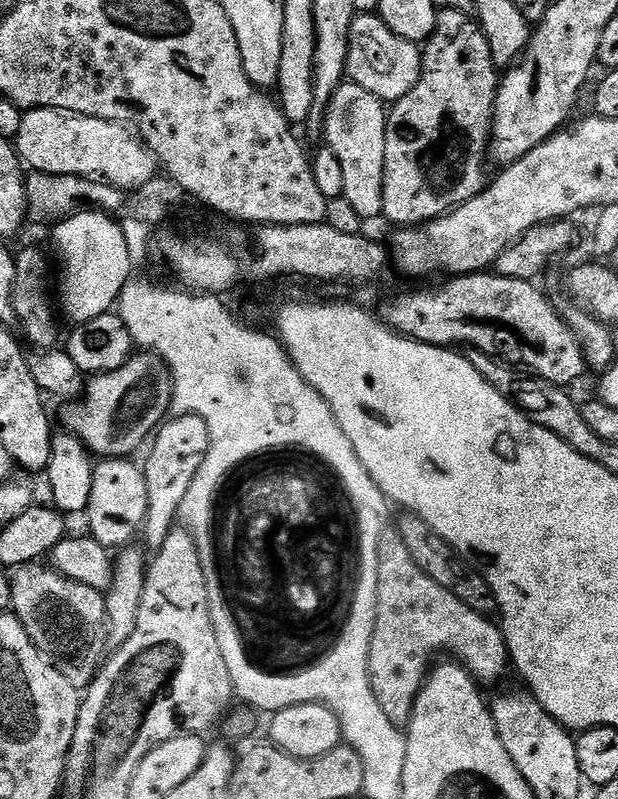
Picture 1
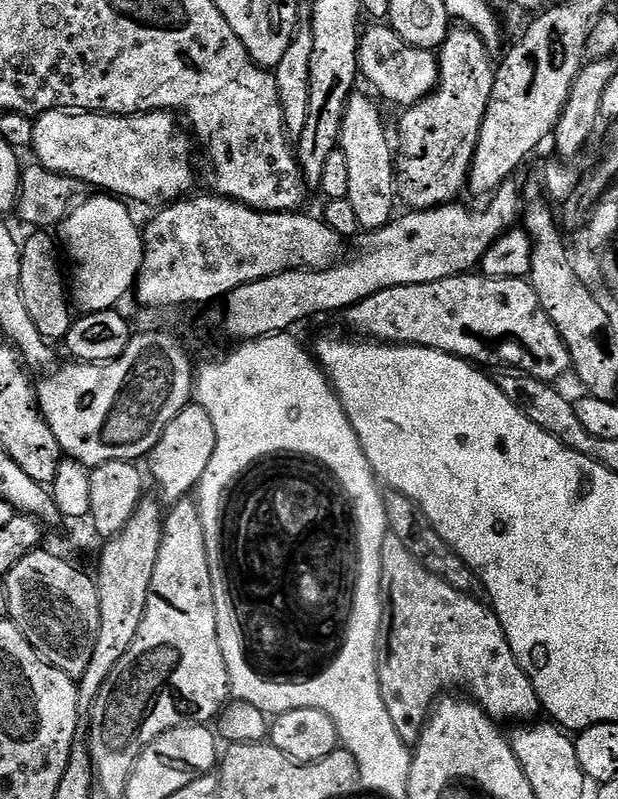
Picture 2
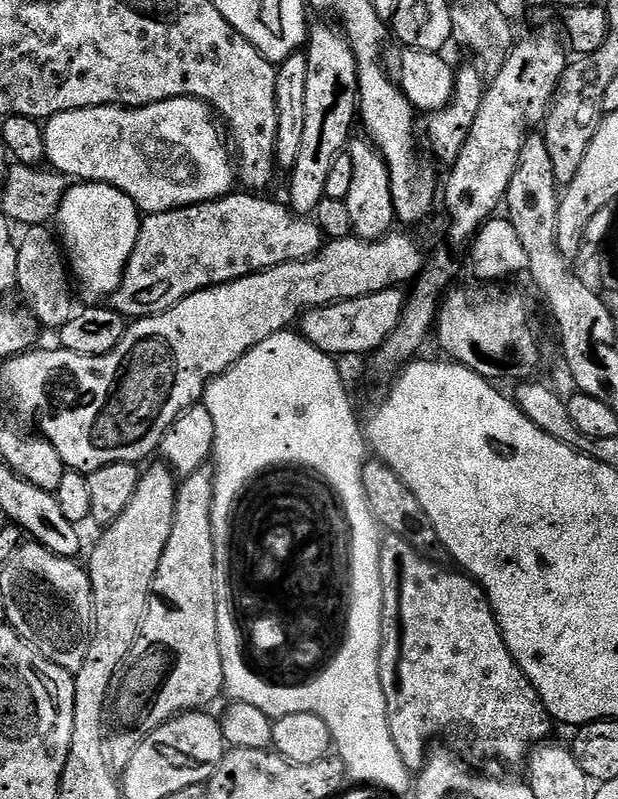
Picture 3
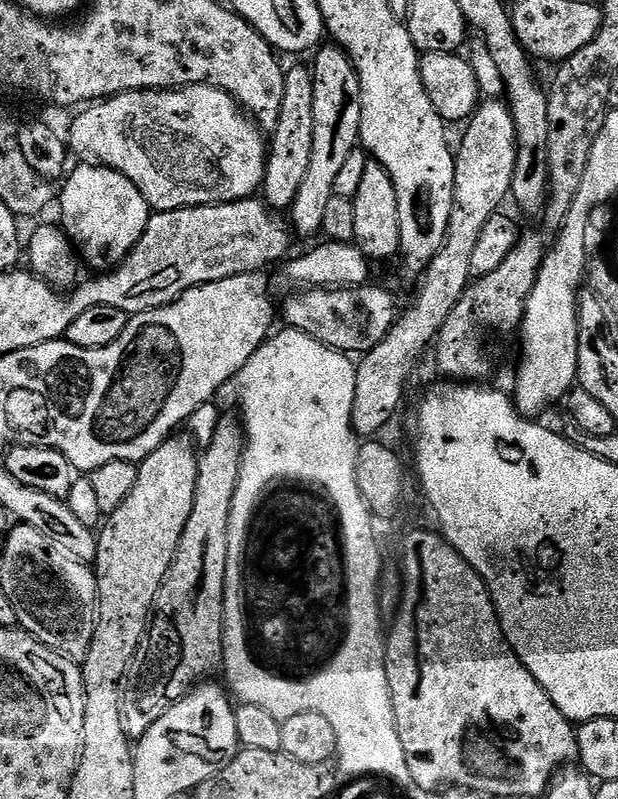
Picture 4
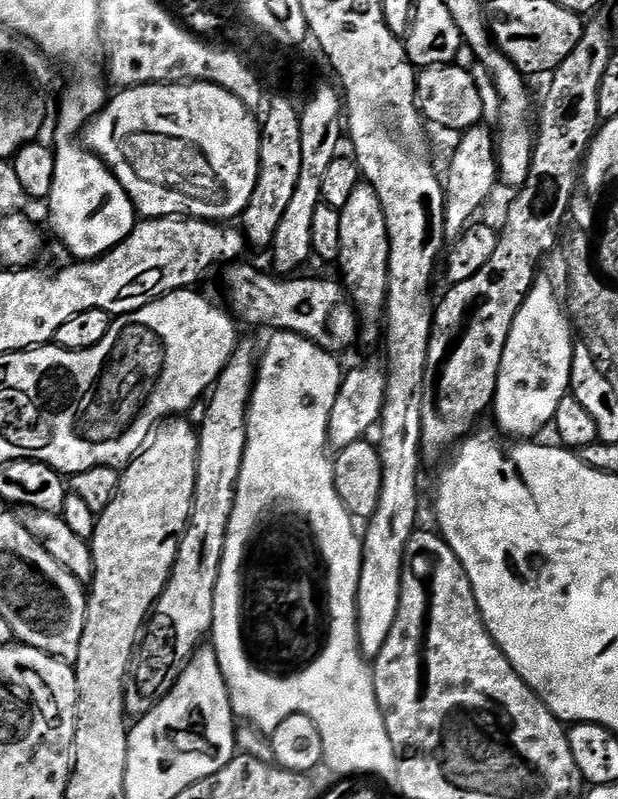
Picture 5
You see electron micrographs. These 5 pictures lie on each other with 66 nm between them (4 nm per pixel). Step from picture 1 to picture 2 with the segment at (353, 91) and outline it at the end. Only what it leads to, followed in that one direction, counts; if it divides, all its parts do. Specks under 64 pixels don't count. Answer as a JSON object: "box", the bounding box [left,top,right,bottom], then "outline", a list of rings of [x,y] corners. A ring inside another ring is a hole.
{"box":[338,94,397,230],"outline":[[[354,94],[346,102],[338,151],[346,154],[346,167],[350,174],[347,207],[352,207],[361,229],[375,230],[386,226],[394,218],[392,207],[397,207],[396,165],[394,144],[388,141],[380,108],[368,96]]]}

